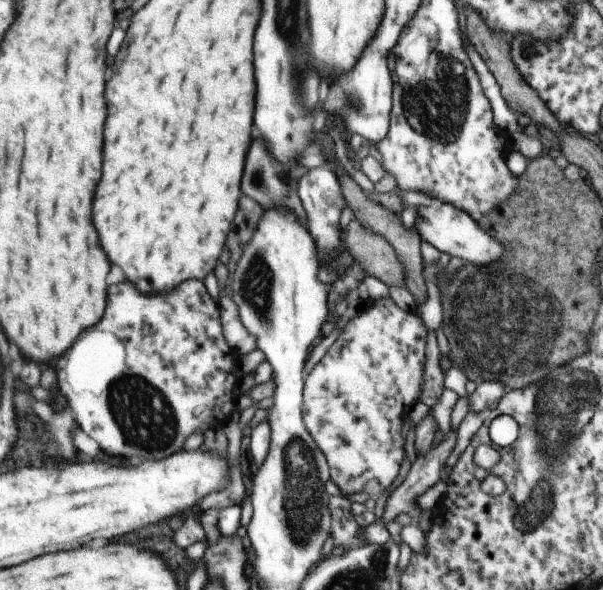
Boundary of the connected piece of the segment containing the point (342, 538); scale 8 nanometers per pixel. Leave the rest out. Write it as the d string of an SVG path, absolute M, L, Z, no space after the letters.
M344 495L331 498L330 512L332 513L333 547L343 546L345 552L371 544L361 536L361 527L352 512L352 503Z

